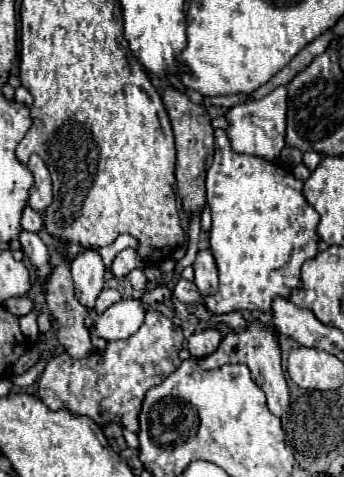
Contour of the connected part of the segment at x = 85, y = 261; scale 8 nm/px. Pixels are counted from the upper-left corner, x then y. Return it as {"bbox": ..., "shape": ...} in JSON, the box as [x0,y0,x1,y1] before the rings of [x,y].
{"bbox":[71,247,105,307],"shape":[[[95,247],[83,249],[71,265],[73,281],[75,281],[75,297],[87,305],[93,307],[97,295],[103,289],[103,275],[105,265],[101,261],[101,255],[95,251]]]}

